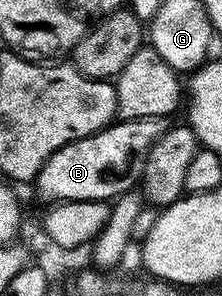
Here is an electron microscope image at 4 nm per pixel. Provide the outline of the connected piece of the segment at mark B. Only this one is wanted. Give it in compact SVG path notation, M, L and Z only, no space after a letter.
M135 119L134 121L118 120L106 125L97 133L78 141L59 147L47 159L35 179L37 193L45 203L63 201L103 201L112 202L122 193L132 190L133 185L145 175L145 163L153 145L167 128L164 120Z

